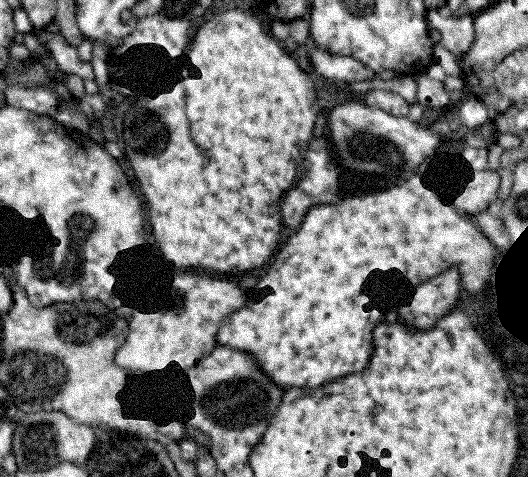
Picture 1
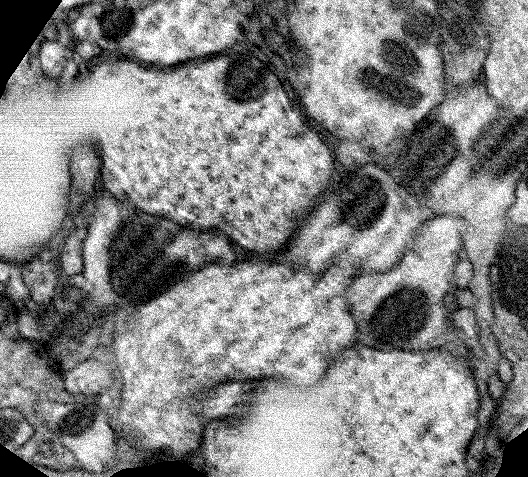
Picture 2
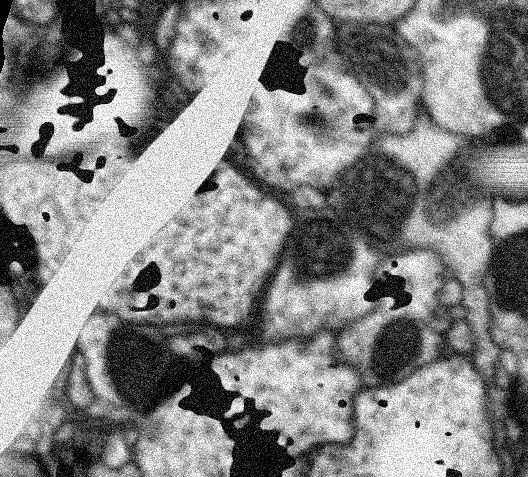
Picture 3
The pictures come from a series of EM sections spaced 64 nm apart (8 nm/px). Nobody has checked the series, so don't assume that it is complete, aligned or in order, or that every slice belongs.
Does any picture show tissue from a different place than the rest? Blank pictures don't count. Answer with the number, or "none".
none

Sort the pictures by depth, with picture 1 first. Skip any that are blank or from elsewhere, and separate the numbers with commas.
1, 2, 3

